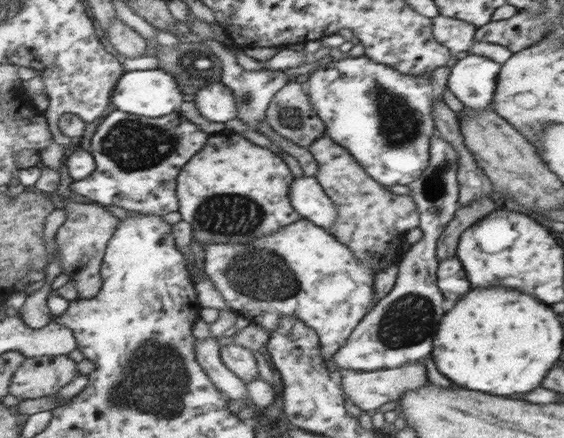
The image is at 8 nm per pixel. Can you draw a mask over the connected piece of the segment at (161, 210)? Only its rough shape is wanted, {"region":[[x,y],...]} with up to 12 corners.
{"region":[[114,109],[66,193],[164,218],[209,136]]}

